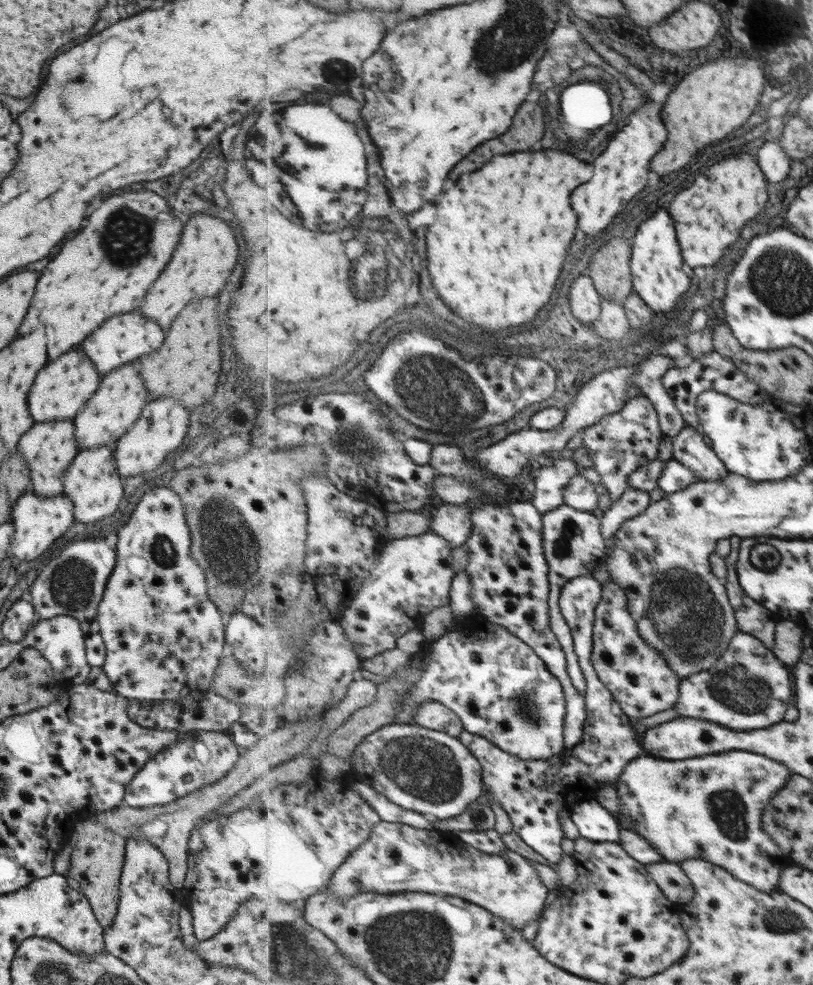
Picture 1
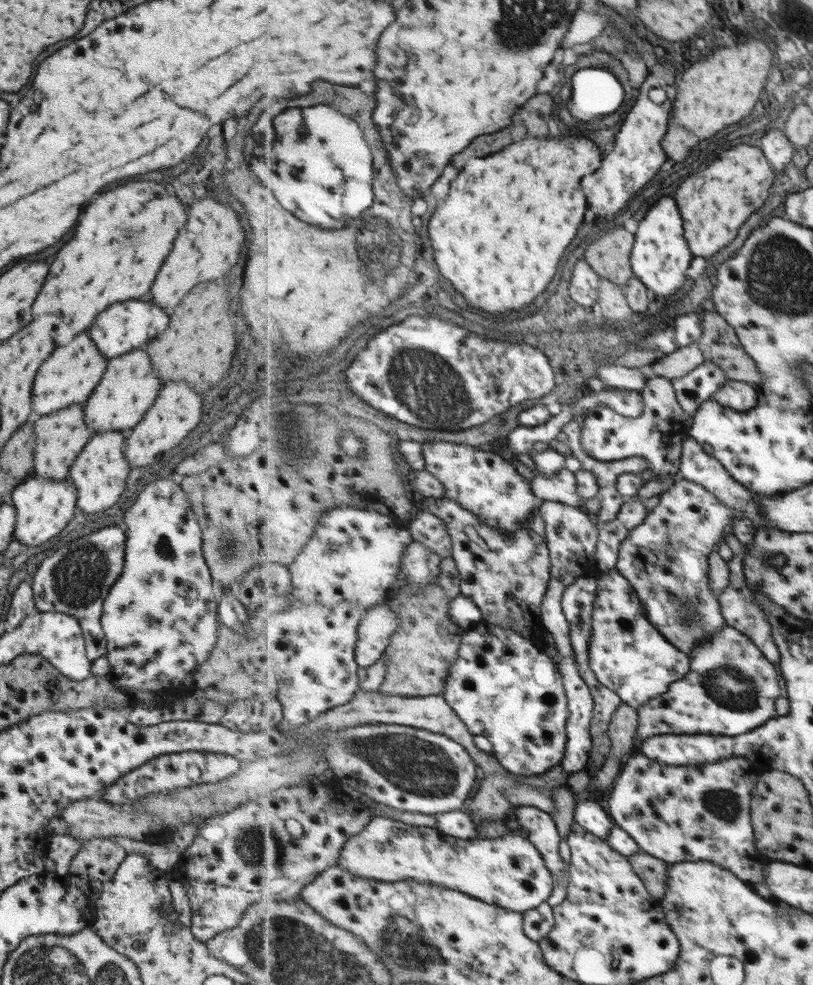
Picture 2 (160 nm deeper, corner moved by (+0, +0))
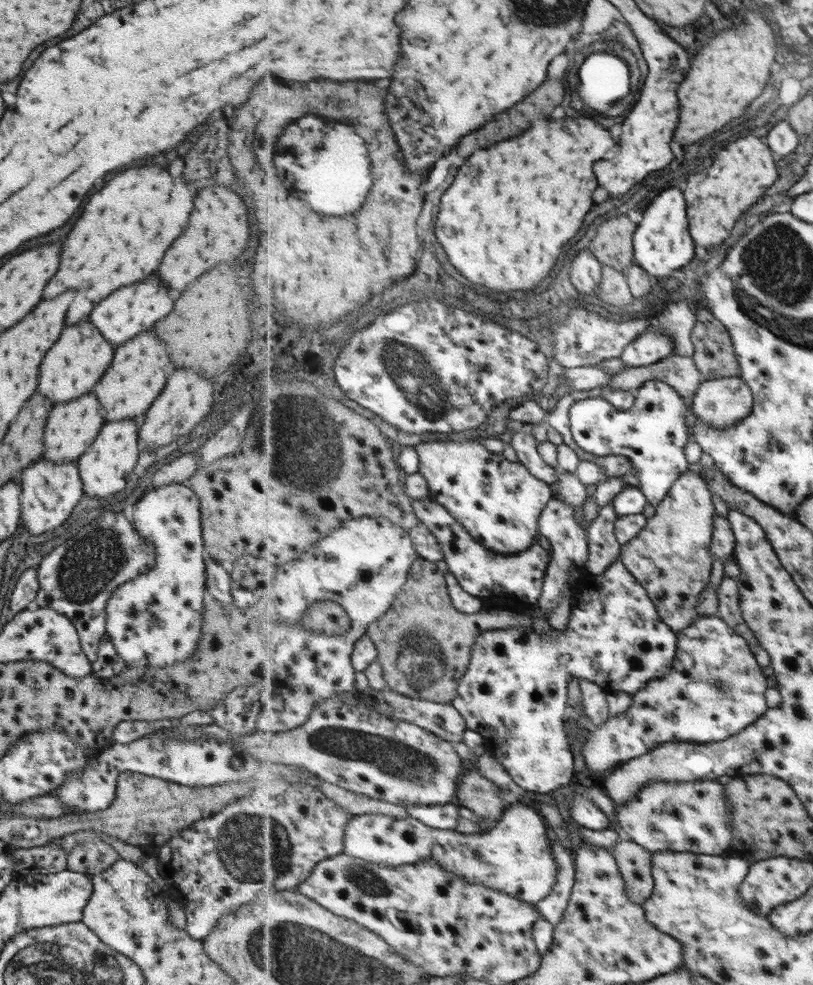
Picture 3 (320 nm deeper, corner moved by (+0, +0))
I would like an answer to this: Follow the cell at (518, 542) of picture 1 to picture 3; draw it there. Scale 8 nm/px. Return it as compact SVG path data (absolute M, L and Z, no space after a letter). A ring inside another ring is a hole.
M432 497L415 499L414 505L420 522L425 524L440 542L450 572L467 592L476 597L483 596L483 586L493 584L499 586L499 590L503 588L503 592L497 590L495 594L511 594L521 598L523 602L539 602L548 569L551 568L551 551L535 542L529 550L517 554L499 554L473 538L447 507Z

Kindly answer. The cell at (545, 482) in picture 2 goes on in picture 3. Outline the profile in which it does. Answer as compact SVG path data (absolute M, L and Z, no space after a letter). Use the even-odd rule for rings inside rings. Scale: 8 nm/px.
M514 431L510 440L518 456L518 461L523 463L541 482L553 488L559 482L557 468L547 464L538 449L538 442L527 432Z

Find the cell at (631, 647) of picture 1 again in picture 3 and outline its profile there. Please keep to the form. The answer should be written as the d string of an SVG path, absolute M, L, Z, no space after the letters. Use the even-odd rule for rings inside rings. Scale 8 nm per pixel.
M618 559L615 564L612 564L603 574L593 575L585 573L582 578L583 587L576 595L572 597L572 604L568 619L567 628L564 631L548 631L545 634L537 633L535 631L529 631L528 634L523 629L506 628L487 630L482 632L476 643L474 644L474 650L471 651L471 663L465 677L459 684L458 698L452 703L460 714L465 718L466 726L468 730L479 732L488 743L493 744L494 755L498 758L498 761L509 771L509 774L514 778L514 781L519 786L527 789L527 791L533 791L535 793L550 794L552 791L557 790L559 786L567 784L573 774L575 774L575 754L571 752L570 740L567 735L566 720L569 715L569 704L567 698L569 698L569 682L571 678L587 679L595 685L601 686L608 693L627 693L632 696L639 693L650 682L658 681L659 678L665 678L671 674L671 670L674 669L675 663L678 661L678 634L659 616L658 607L655 606L654 599L650 597L646 587L642 585L636 578L636 576L626 567L625 563Z

